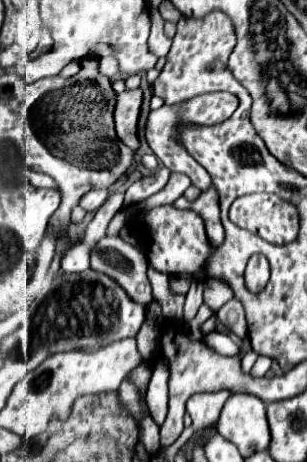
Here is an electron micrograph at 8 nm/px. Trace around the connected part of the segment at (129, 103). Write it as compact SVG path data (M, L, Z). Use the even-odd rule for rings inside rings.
M124 90L118 96L116 110L114 110L114 126L116 126L116 136L132 150L138 148L138 138L136 138L136 122L140 114L140 104L142 104L142 90Z

